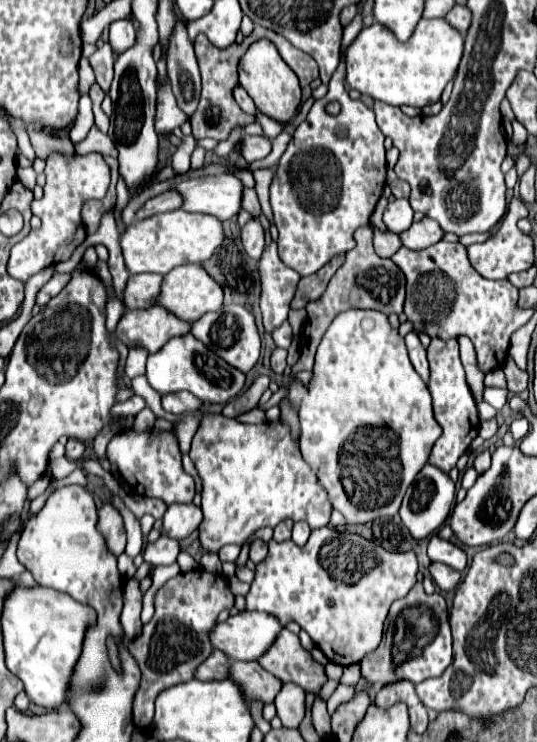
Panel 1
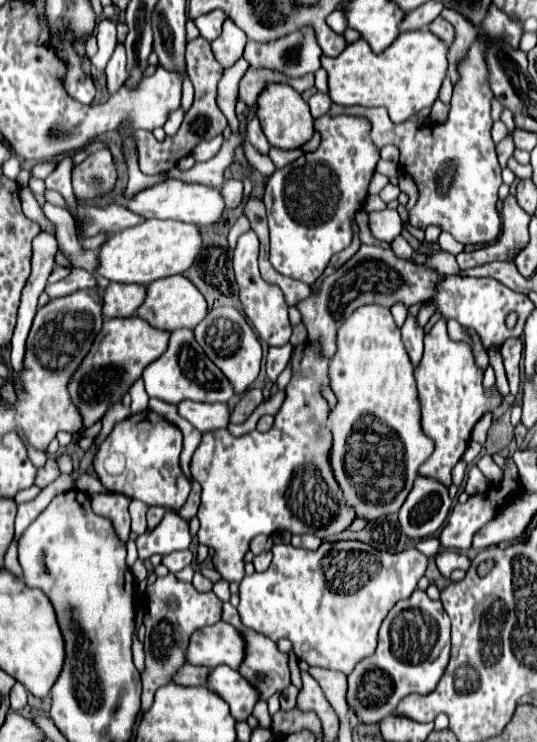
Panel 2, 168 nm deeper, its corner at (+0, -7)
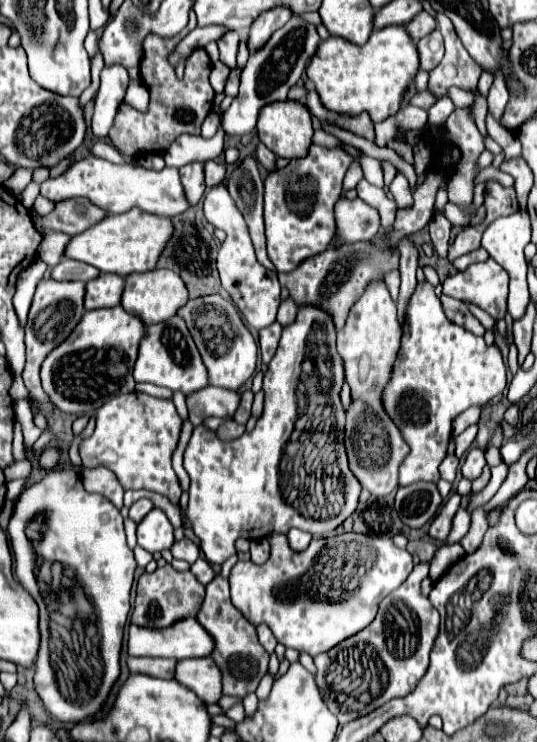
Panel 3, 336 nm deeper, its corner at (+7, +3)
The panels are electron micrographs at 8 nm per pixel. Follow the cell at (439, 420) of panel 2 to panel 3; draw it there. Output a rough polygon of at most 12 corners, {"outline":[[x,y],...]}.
{"outline":[[416,286],[384,408],[438,482],[454,418],[502,394],[500,350]]}

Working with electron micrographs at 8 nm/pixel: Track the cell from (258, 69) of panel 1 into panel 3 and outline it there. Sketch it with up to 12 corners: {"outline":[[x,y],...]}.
{"outline":[[296,100],[260,110],[258,140],[280,158],[300,158],[312,118]]}

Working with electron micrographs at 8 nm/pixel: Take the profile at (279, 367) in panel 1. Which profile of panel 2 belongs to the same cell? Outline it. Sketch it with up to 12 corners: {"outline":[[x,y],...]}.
{"outline":[[291,344],[269,348],[267,376],[275,382],[293,352]]}

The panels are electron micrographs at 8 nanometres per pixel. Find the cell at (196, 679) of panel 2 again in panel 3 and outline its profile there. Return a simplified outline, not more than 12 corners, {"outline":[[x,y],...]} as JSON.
{"outline":[[128,658],[130,672],[174,678],[176,660]]}

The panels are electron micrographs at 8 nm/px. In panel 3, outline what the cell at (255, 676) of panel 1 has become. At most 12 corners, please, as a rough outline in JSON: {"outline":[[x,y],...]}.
{"outline":[[210,656],[180,660],[176,680],[206,704],[222,698],[222,672]]}

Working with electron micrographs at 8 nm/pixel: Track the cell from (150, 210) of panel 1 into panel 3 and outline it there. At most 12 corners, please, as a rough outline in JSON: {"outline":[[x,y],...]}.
{"outline":[[88,198],[58,202],[38,224],[76,236],[108,212]]}

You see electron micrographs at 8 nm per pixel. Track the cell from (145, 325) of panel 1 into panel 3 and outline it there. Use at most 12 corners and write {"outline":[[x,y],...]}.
{"outline":[[90,310],[42,364],[66,414],[134,392],[146,326]]}

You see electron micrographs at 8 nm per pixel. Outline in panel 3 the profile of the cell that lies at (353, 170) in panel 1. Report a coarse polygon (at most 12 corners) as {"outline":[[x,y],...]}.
{"outline":[[312,144],[264,180],[278,272],[324,252],[354,158]]}

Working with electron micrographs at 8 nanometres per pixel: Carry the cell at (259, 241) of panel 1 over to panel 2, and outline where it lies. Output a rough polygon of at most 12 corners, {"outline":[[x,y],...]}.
{"outline":[[239,236],[233,272],[245,316],[269,346],[289,342],[279,286],[261,278],[259,240]]}

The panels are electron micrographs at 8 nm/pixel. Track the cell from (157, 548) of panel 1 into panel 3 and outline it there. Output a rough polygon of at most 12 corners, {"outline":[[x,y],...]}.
{"outline":[[188,538],[174,542],[174,558],[190,564],[200,556],[198,546]]}

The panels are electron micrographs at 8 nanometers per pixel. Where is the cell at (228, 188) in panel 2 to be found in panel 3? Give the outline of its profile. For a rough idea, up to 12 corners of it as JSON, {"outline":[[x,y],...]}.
{"outline":[[206,162],[206,186],[214,188],[226,180],[226,164]]}

